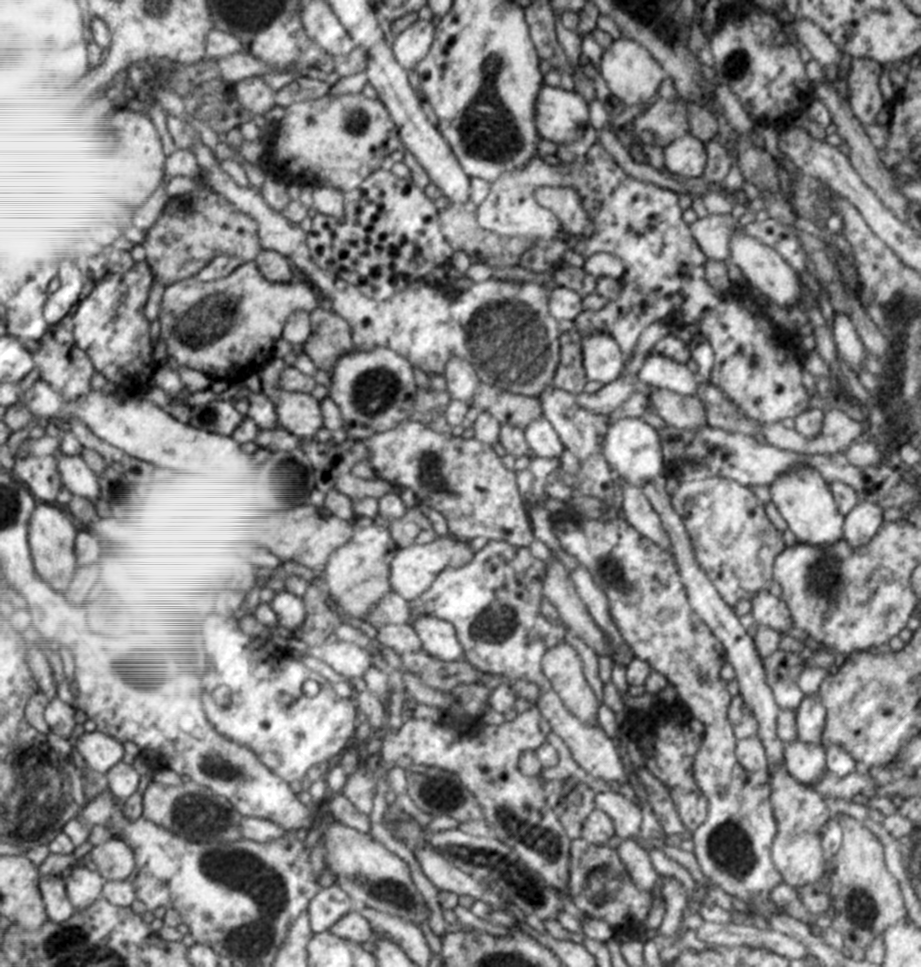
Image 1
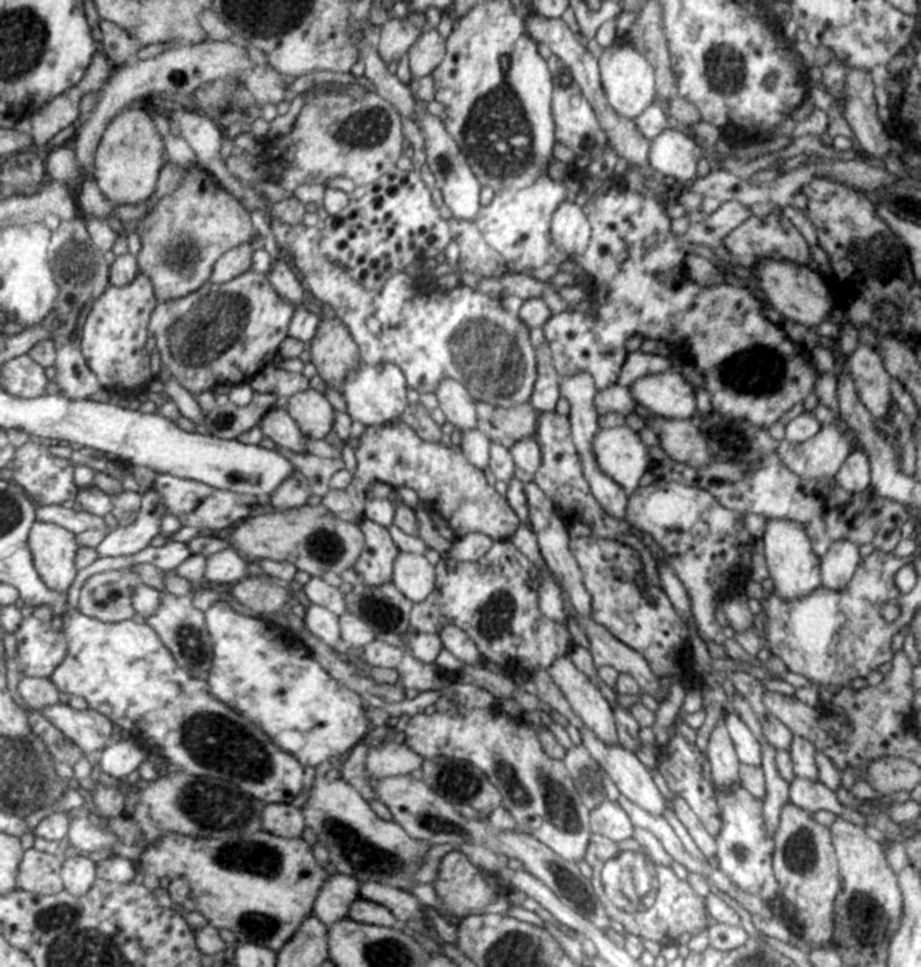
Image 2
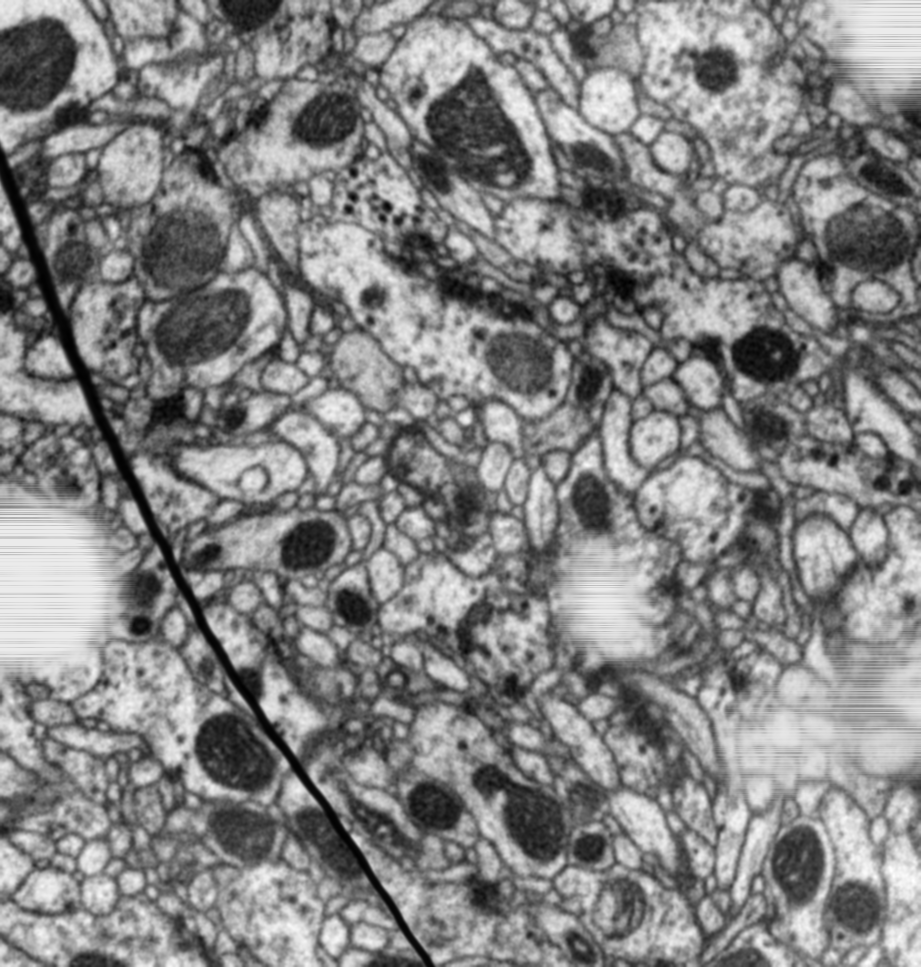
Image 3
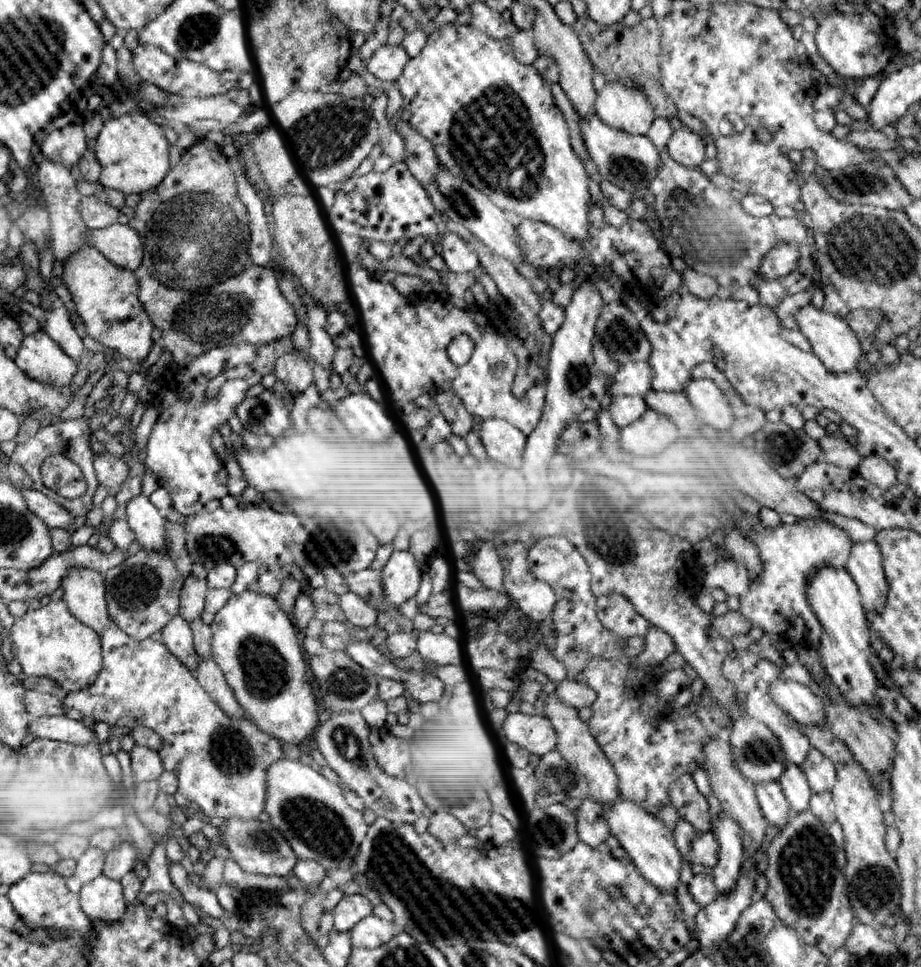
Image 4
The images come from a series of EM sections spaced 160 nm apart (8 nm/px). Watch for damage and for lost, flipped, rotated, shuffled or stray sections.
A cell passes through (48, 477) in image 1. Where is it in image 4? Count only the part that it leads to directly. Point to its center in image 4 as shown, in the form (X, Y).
(72, 438)

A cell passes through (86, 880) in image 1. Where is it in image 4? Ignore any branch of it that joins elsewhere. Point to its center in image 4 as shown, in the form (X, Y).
(104, 899)

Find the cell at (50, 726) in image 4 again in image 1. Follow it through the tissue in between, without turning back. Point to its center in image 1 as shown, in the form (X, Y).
(101, 753)

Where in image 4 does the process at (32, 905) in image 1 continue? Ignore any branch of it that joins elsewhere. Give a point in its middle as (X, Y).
(0, 856)

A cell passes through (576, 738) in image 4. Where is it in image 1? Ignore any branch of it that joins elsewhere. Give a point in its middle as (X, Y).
(561, 665)

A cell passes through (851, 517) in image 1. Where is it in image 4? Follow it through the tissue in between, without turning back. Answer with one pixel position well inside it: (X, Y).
(865, 566)

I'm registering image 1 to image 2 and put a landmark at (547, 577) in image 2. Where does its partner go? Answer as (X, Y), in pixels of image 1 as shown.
(556, 578)

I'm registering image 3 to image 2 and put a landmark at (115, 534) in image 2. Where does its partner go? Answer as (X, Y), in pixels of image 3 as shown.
(137, 540)

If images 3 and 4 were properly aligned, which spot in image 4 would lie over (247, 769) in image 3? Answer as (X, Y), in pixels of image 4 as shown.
(245, 771)

